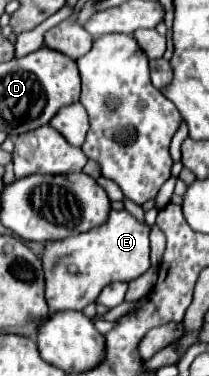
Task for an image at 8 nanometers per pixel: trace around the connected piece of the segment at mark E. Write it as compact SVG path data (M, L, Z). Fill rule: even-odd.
M126 209L110 211L108 221L80 235L46 241L40 255L44 269L44 297L52 311L82 311L98 293L114 281L132 281L150 269L150 227L134 219Z

